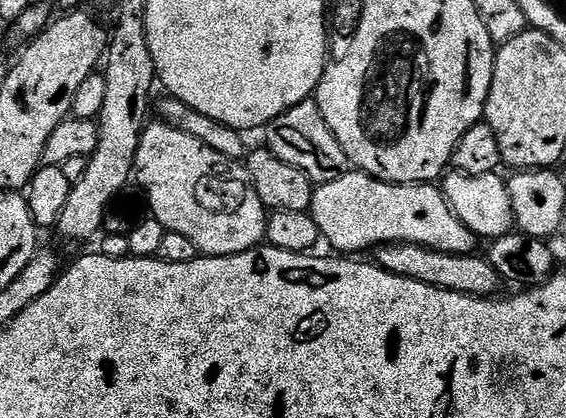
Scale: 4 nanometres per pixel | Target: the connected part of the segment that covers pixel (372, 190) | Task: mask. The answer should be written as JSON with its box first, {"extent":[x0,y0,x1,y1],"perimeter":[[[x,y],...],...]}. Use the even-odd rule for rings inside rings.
{"extent":[310,170,480,256],"perimeter":[[[361,170],[345,172],[336,182],[319,184],[315,187],[314,197],[310,203],[310,216],[316,222],[321,239],[326,240],[338,254],[358,254],[388,244],[419,244],[437,252],[450,252],[454,256],[468,256],[480,244],[479,237],[474,235],[464,222],[450,209],[446,193],[437,183],[428,184],[390,184],[378,180]]]}

